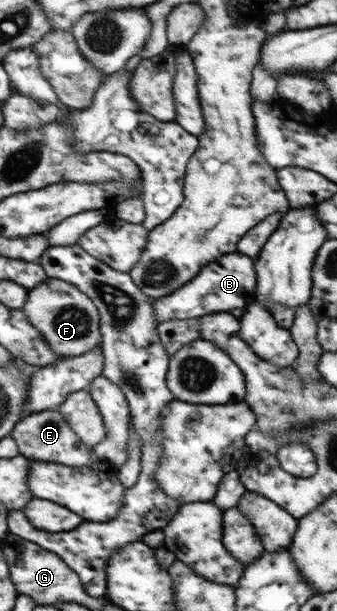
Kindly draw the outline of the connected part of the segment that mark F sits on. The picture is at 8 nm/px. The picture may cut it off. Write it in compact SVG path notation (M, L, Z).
M47 277L28 290L22 310L30 324L40 331L48 346L58 355L82 356L102 343L97 307L87 294L65 281Z

